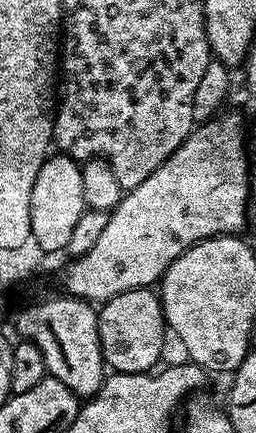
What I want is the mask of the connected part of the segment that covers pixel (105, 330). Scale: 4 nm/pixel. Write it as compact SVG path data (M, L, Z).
M151 289L131 290L114 296L99 307L98 317L100 347L105 363L113 371L122 374L143 374L157 365L155 362L159 360L160 349L164 346L166 323L160 299Z

